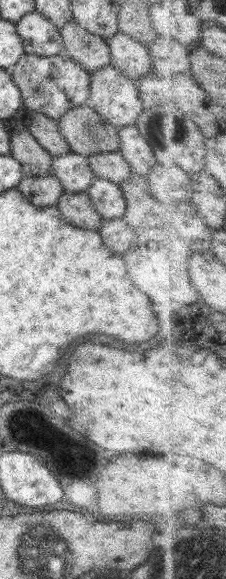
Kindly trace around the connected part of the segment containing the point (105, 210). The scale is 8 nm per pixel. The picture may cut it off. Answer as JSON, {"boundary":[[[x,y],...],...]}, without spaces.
{"boundary":[[[94,178],[85,194],[90,198],[95,213],[103,221],[120,219],[125,210],[125,199],[118,184]]]}

